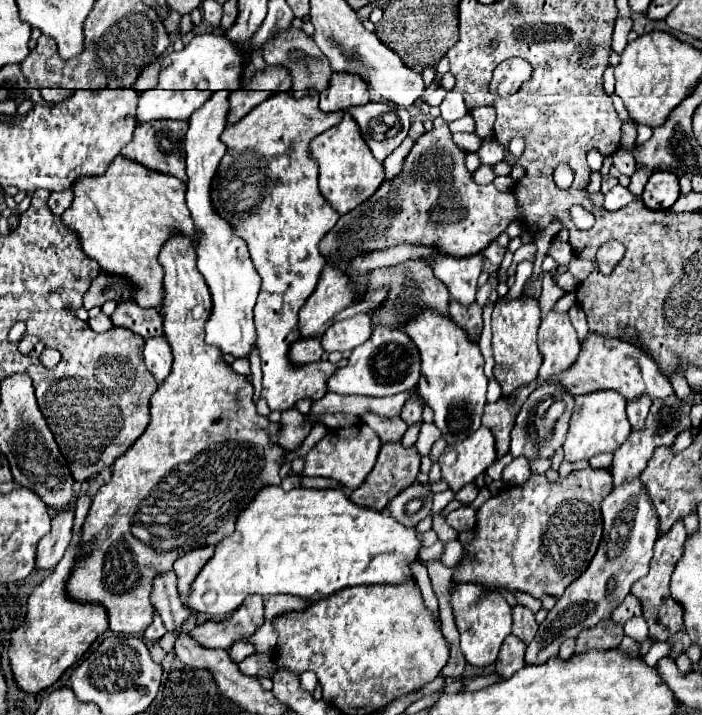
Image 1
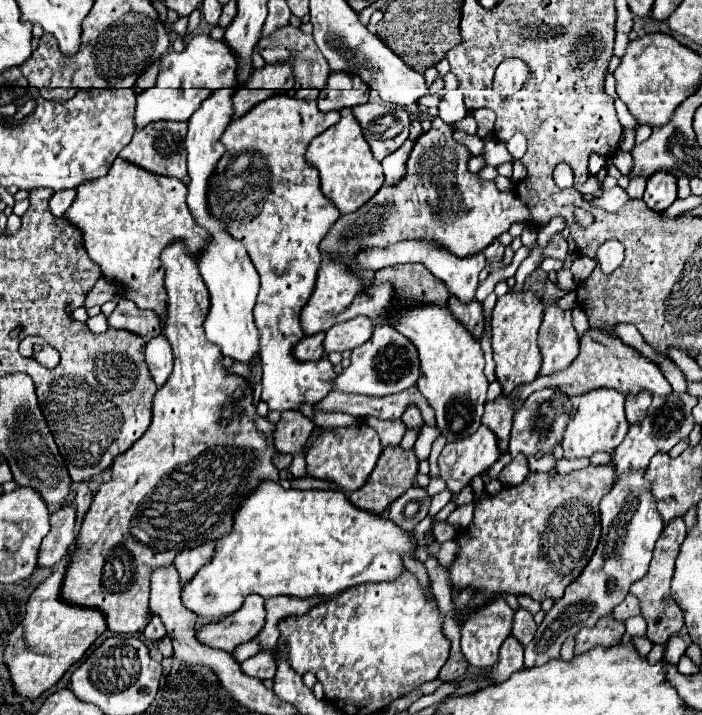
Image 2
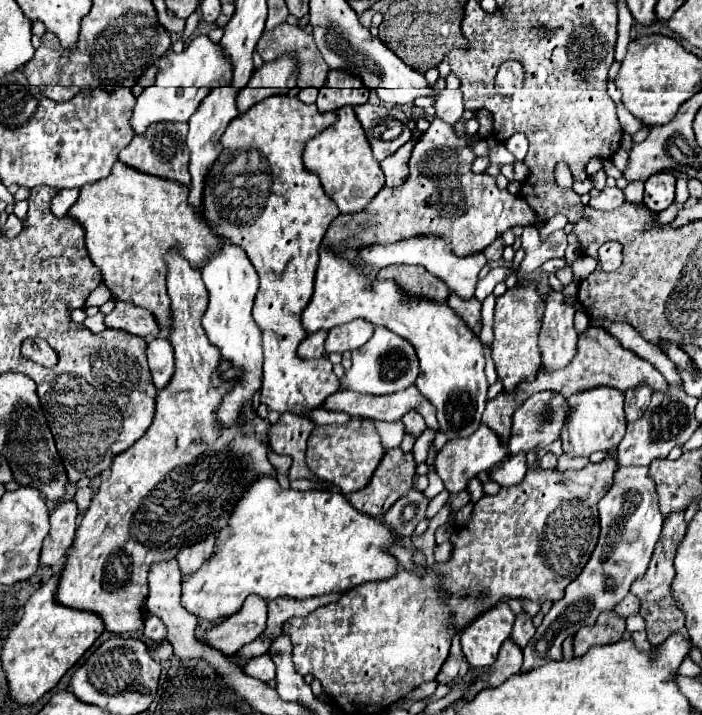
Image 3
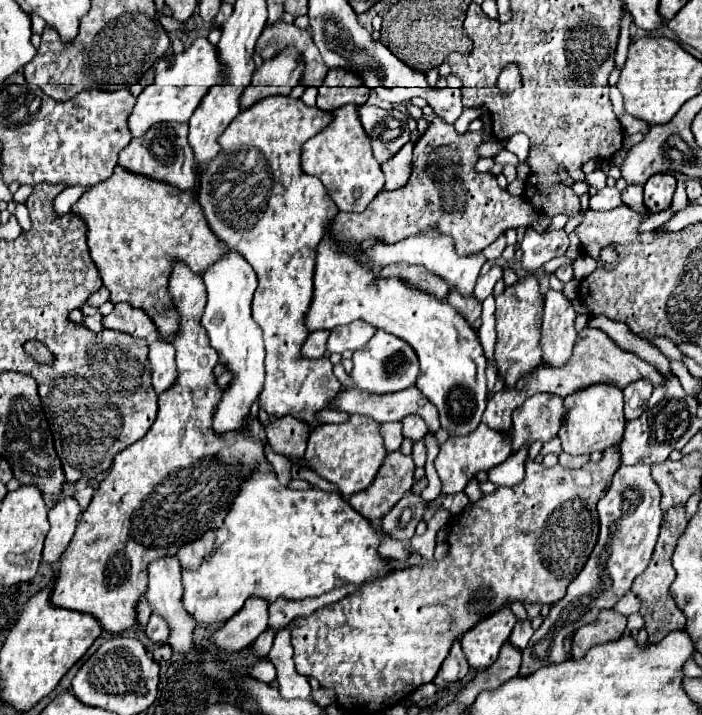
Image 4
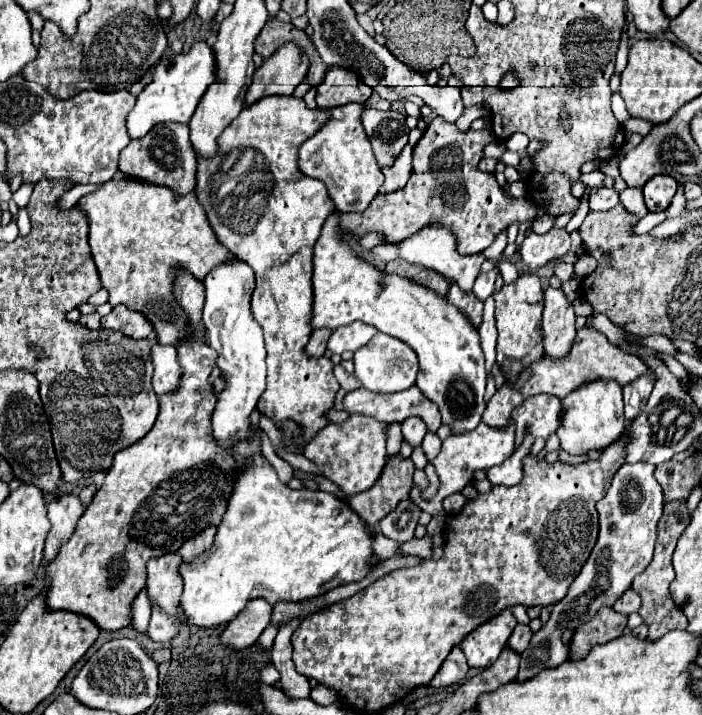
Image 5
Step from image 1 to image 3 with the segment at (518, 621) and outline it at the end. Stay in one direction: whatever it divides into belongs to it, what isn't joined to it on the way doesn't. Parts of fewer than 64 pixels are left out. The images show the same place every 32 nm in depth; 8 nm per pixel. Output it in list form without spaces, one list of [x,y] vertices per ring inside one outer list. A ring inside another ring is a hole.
[[[524,612],[524,614],[518,614],[516,616],[516,622],[514,622],[514,628],[512,628],[512,642],[518,644],[520,648],[526,648],[526,644],[530,642],[530,638],[534,636],[536,628],[532,624],[532,618]]]

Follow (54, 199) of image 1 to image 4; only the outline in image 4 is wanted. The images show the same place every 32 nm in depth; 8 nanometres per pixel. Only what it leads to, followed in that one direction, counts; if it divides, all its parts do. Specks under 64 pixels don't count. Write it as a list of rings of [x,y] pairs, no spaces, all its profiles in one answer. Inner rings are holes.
[[[70,186],[70,188],[66,188],[66,190],[56,198],[56,204],[54,204],[56,212],[68,212],[68,210],[76,204],[76,200],[90,187],[91,186]]]

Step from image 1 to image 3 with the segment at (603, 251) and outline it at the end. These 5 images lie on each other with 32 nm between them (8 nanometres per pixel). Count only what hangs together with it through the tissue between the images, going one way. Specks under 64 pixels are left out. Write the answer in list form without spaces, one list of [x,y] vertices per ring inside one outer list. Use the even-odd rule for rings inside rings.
[[[604,244],[598,252],[602,256],[602,270],[604,272],[614,272],[622,264],[622,248],[620,244]]]

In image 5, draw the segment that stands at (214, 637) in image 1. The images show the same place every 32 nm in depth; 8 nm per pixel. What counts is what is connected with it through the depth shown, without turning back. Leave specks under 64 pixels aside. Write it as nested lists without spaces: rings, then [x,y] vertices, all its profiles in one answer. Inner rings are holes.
[[[252,600],[248,612],[244,612],[244,616],[238,616],[226,626],[226,630],[222,632],[222,642],[234,648],[252,646],[270,624],[270,616],[272,606],[266,600]]]

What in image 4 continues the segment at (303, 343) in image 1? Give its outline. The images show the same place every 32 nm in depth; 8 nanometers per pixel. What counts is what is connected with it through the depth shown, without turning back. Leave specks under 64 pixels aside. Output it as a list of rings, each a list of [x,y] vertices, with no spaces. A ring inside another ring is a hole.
[[[314,330],[308,340],[302,346],[302,354],[306,358],[322,358],[326,352],[326,340],[330,336],[330,330]]]

